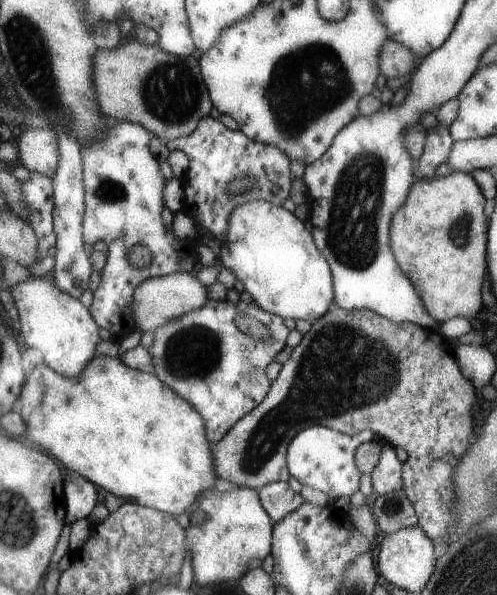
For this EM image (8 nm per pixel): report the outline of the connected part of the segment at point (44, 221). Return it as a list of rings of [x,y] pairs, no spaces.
[[[30,172],[27,182],[22,183],[24,199],[38,236],[38,260],[56,246],[58,236],[54,227],[54,180],[40,172]]]

